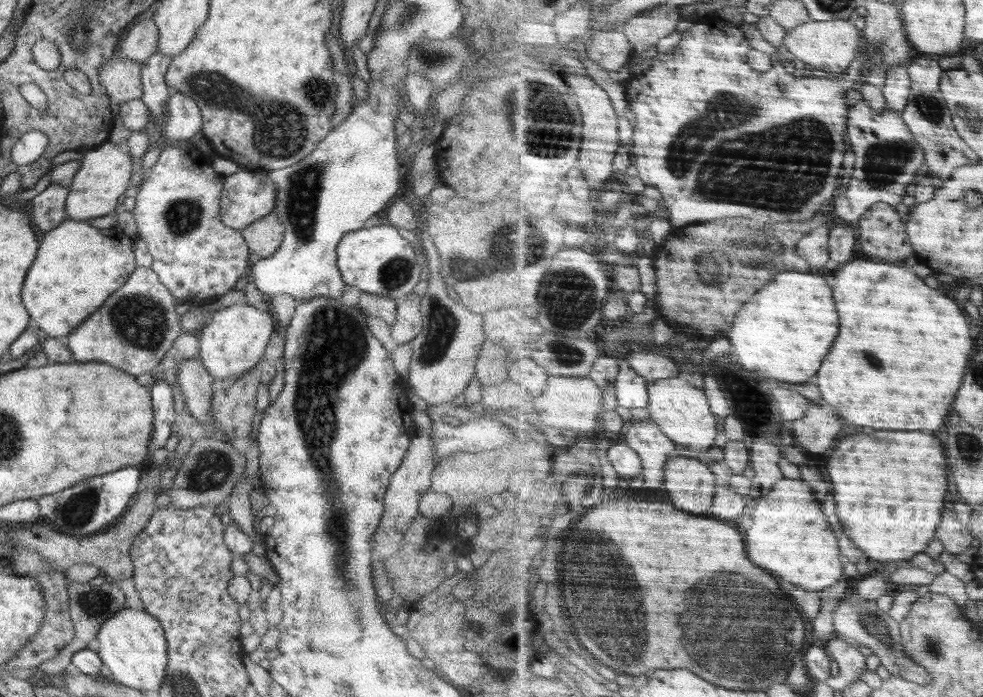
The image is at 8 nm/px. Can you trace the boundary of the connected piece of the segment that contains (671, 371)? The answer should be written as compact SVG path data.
M634 350L629 354L627 359L631 367L636 370L638 374L647 378L650 383L676 378L682 374L682 372L678 370L676 360L672 360L672 358L668 358L668 356L652 354L652 352L648 352L648 350L646 350L646 352Z

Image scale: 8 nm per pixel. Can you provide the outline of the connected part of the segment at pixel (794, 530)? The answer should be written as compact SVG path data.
M784 477L757 504L750 514L754 526L746 533L748 552L756 564L811 591L829 589L845 577L838 536L806 480Z

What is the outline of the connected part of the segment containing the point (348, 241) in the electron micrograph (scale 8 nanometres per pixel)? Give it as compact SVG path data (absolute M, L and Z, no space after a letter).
M387 224L365 226L361 230L346 233L337 245L337 267L342 281L363 293L401 300L412 294L420 281L421 265L416 260L412 245L400 236L395 227Z

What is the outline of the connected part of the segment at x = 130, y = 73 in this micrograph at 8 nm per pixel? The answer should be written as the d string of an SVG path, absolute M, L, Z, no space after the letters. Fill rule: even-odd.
M116 54L101 66L99 77L108 91L114 108L121 102L142 96L140 62L129 58L119 58Z

